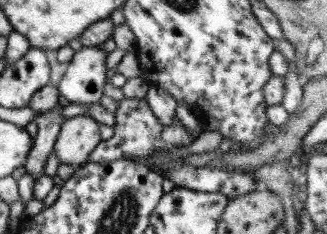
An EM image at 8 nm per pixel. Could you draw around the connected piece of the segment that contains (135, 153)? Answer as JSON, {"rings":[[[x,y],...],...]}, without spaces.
{"rings":[[[123,98],[117,101],[117,108],[113,113],[115,127],[113,135],[107,140],[100,141],[89,153],[87,162],[113,161],[129,158],[137,161],[149,162],[157,153],[177,155],[176,149],[187,147],[197,137],[197,133],[187,130],[178,119],[173,117],[171,125],[161,125],[153,117],[148,103],[144,99]]]}

